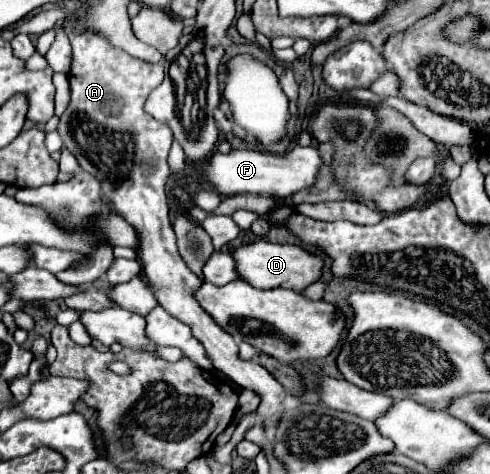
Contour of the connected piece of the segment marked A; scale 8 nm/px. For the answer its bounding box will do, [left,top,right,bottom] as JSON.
[58,16,286,430]

